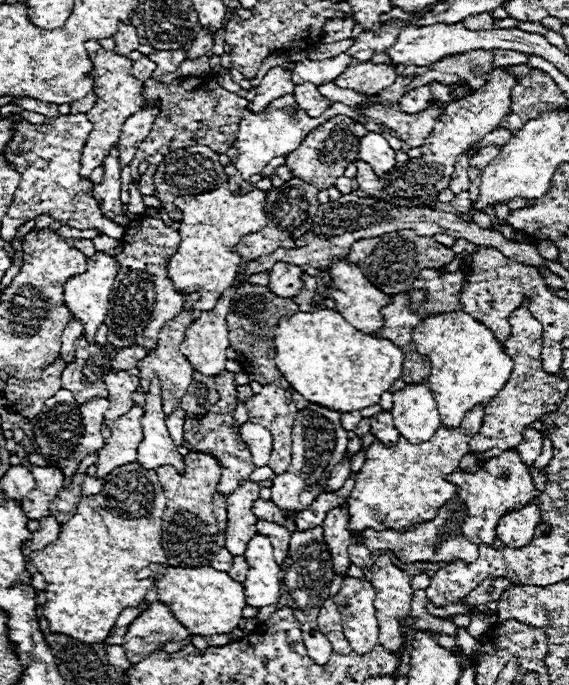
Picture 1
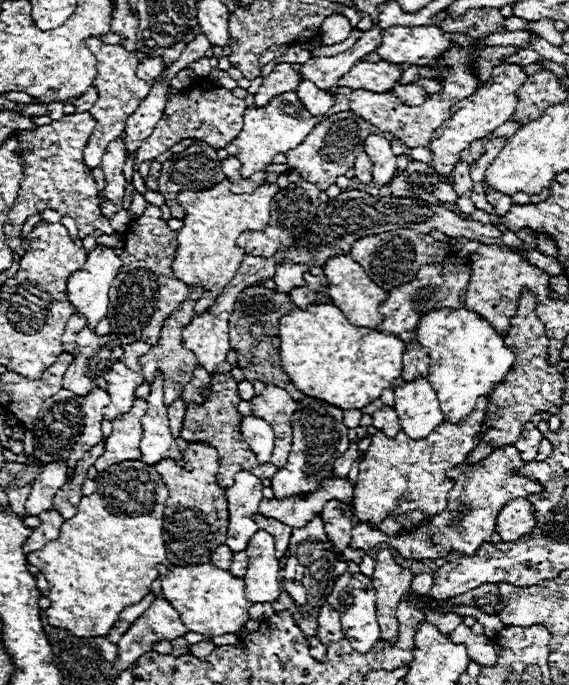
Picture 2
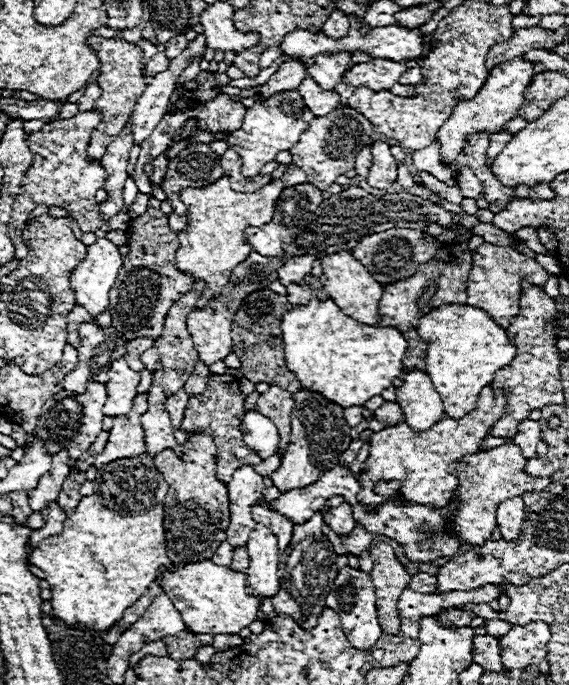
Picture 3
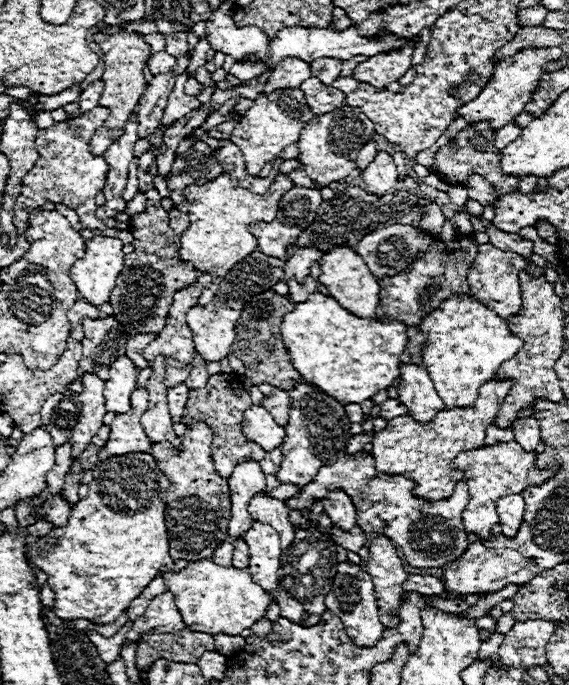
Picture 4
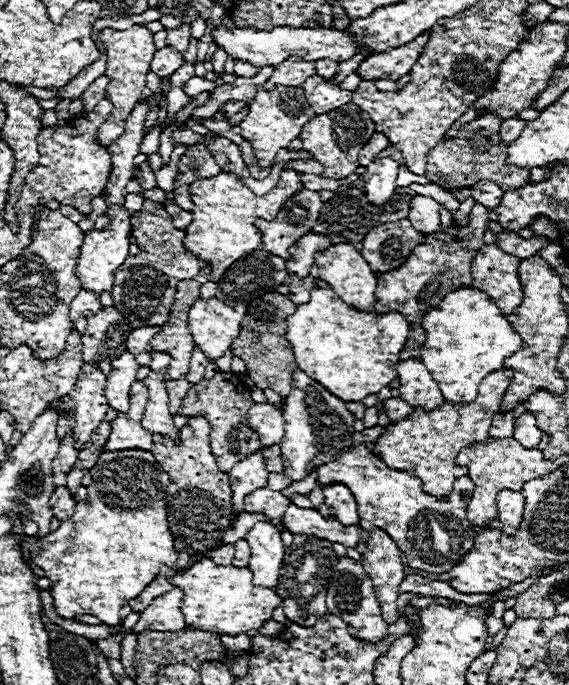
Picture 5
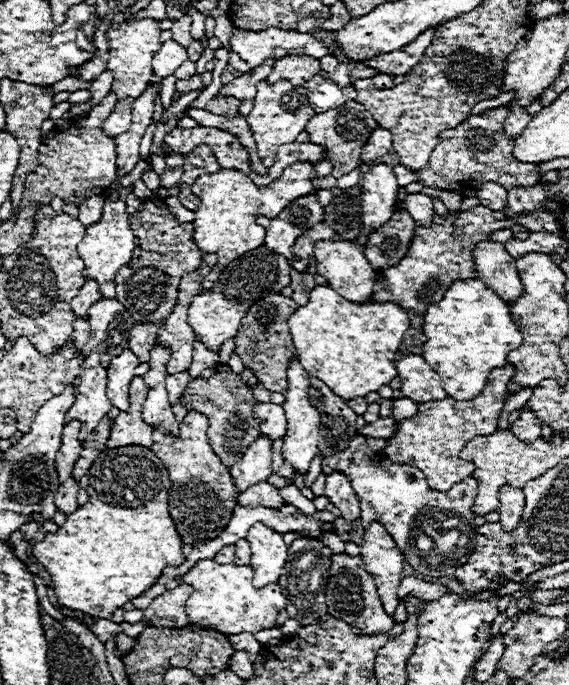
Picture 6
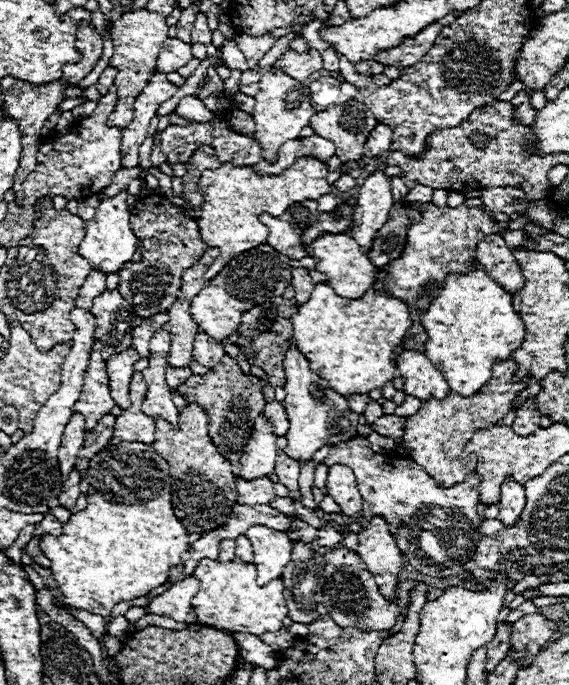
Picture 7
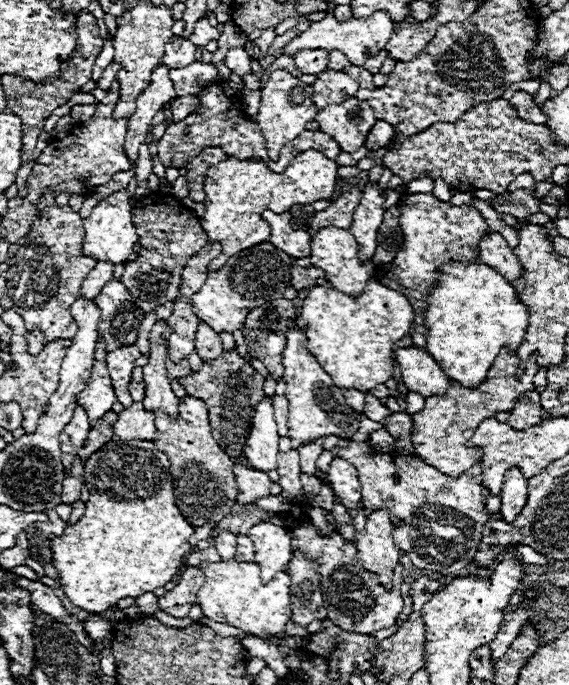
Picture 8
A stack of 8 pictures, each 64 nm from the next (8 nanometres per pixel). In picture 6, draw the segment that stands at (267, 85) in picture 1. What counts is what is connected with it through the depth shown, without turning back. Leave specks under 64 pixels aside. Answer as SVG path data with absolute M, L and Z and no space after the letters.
M284 56L278 60L268 76L268 84L274 84L278 80L288 80L294 86L302 86L310 76L316 76L320 72L318 60L312 56Z

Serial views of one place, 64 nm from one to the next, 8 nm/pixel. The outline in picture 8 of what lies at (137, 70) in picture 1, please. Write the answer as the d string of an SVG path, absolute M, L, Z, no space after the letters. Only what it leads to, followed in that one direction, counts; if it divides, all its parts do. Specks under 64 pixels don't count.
M172 36L170 42L164 46L162 64L166 64L170 70L184 68L194 62L194 54L196 54L196 46L190 40L184 40L180 36Z

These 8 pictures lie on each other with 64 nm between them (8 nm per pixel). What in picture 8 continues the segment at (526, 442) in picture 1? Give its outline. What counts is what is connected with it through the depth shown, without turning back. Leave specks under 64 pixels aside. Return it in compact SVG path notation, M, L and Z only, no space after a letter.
M524 392L522 400L514 404L510 410L508 424L516 430L526 430L530 426L536 426L542 420L542 404L540 404L540 394L538 392Z

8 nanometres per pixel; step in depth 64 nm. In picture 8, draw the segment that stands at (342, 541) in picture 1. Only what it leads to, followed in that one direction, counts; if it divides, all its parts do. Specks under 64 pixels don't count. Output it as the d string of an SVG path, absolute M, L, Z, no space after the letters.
M332 460L330 470L328 470L328 482L342 506L348 510L360 508L360 482L354 466L346 460Z

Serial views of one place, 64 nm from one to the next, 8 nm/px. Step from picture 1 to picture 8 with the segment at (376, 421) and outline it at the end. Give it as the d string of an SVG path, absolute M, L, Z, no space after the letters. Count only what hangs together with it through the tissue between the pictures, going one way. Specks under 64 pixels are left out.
M408 392L406 394L406 408L404 408L404 412L412 416L414 412L418 412L422 408L422 404L424 404L424 396L420 396L416 392Z

